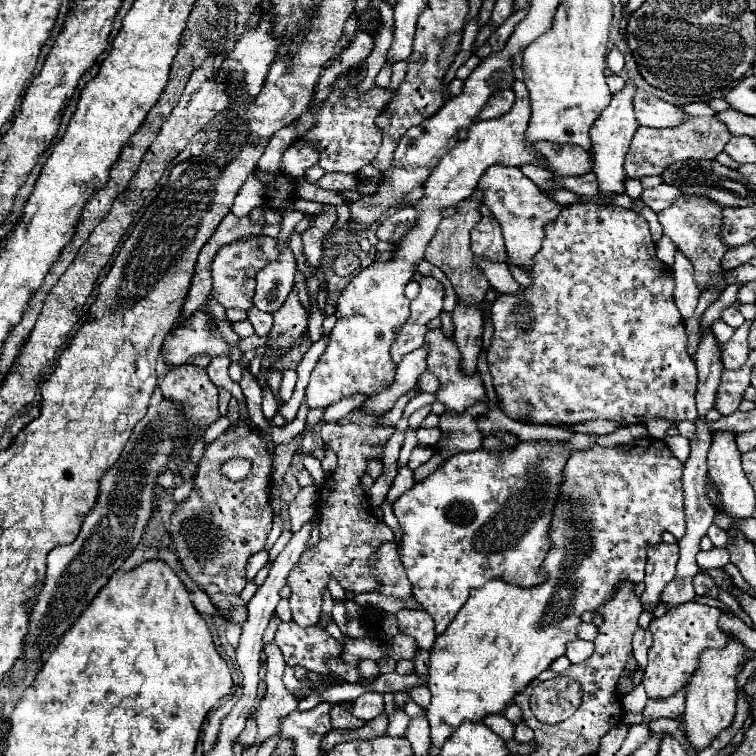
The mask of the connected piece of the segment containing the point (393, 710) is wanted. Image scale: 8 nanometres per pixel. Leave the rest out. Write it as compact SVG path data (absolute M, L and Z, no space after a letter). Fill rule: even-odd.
M391 692L383 693L385 703L385 713L388 716L389 723L387 734L393 737L404 737L410 722L410 717L405 715L404 710L395 706L394 694Z

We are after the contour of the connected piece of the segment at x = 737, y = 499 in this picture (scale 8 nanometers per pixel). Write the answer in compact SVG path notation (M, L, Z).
M713 430L713 442L709 448L707 464L709 464L709 478L717 484L721 494L721 506L719 512L725 512L733 518L749 518L755 510L755 494L751 484L747 482L743 468L741 468L741 454L735 446L735 432L731 430Z

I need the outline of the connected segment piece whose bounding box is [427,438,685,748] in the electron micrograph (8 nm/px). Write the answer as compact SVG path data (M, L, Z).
M657 438L633 440L617 448L591 446L589 450L575 452L565 466L565 482L561 484L561 500L555 506L551 540L553 548L547 554L543 568L549 572L549 580L541 586L519 588L503 580L491 580L471 590L469 600L451 620L447 630L437 636L429 650L429 692L431 704L427 706L427 720L431 728L431 744L441 748L443 742L455 732L463 720L481 722L489 714L503 714L513 704L513 698L527 688L551 662L565 654L565 644L577 640L577 626L585 610L595 612L599 604L613 596L615 586L621 580L633 584L643 582L645 548L659 544L663 532L671 532L675 538L685 534L683 512L683 464L671 454L667 444Z

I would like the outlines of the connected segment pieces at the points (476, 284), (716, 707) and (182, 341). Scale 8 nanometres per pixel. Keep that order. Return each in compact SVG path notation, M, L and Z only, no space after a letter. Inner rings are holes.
M475 192L467 200L459 202L459 216L443 218L424 255L428 262L431 262L433 266L437 266L437 268L441 268L445 272L445 276L449 278L449 282L451 282L455 294L457 294L457 300L467 304L467 306L477 306L477 308L483 302L487 290L491 288L487 276L477 266L475 256L473 256L471 248L469 248L469 232L481 220L481 214L479 214L481 202L483 202L483 196L479 196L479 192Z
M729 638L729 644L721 650L705 650L701 654L701 664L687 682L687 702L685 702L685 734L693 748L707 748L723 730L727 730L735 718L737 704L737 674L745 662L747 648L737 640Z
M201 310L185 320L183 326L175 328L163 344L163 356L169 366L181 366L197 354L207 354L211 358L229 356L229 346L223 336Z

